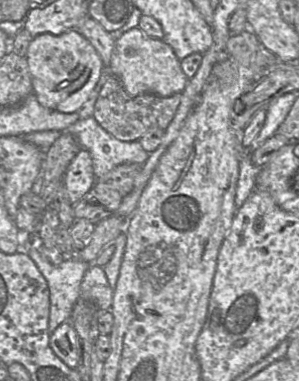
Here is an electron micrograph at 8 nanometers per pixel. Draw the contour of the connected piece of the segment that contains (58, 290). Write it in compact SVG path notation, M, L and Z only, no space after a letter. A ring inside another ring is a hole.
M18 233L17 251L27 254L45 277L50 292L49 332L69 322L74 306L81 297L81 283L90 264L73 257L59 265L52 265L43 257L38 245L32 244L31 235Z

